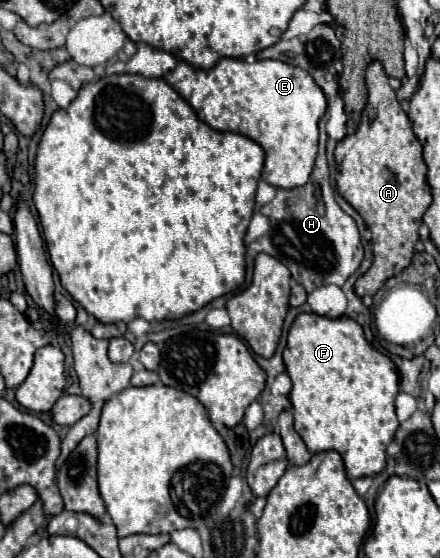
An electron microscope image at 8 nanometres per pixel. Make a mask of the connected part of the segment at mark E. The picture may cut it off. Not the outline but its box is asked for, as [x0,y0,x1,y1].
[164,58,326,188]

